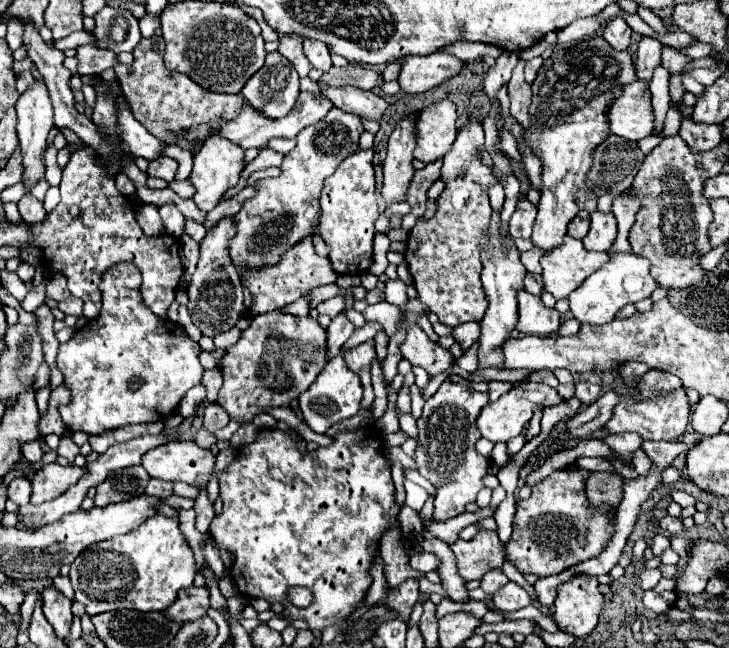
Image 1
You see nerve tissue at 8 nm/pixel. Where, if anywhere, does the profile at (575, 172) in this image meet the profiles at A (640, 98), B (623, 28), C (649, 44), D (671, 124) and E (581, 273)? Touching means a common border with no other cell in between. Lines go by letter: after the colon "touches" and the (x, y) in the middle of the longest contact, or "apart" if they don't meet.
A: touches (613, 102)
B: touches (611, 45)
C: touches (635, 69)
D: apart
E: touches (557, 245)

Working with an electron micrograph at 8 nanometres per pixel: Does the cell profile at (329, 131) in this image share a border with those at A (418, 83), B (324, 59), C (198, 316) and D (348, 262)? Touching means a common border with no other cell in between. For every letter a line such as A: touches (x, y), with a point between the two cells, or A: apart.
A: apart
B: apart
C: touches (228, 244)
D: touches (324, 182)

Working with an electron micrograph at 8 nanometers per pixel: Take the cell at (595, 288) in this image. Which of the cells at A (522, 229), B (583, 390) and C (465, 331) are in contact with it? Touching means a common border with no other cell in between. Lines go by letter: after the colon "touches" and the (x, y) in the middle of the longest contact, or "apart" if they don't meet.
A: apart
B: apart
C: apart

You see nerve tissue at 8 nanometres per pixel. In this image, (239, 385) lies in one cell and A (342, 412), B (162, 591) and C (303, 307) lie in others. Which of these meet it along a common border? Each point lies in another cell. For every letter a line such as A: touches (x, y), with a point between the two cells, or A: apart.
A: touches (314, 380)
B: apart
C: touches (293, 313)

